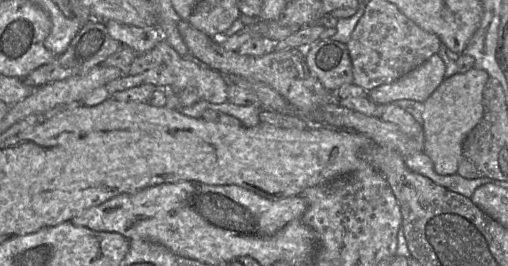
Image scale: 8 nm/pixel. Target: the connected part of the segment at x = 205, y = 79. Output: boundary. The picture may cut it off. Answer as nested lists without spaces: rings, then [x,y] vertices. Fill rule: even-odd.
[[[166,40],[160,41],[156,48],[162,53],[163,63],[174,76],[172,90],[178,93],[186,88],[194,88],[200,98],[209,103],[228,102],[229,82],[223,74],[194,58],[181,56]]]

